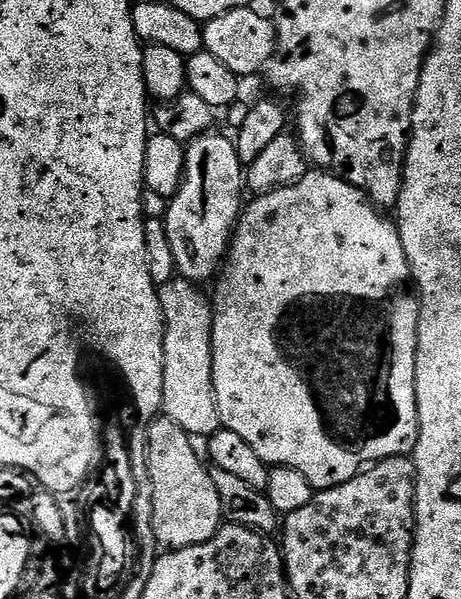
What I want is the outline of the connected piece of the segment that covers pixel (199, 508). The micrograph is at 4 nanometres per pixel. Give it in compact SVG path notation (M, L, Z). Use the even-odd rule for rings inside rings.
M160 415L148 427L148 471L152 485L152 526L157 546L165 550L185 549L198 543L206 543L222 527L224 512L222 499L218 499L218 491L214 487L214 479L208 474L209 466L196 454L193 438L188 436L178 423Z

